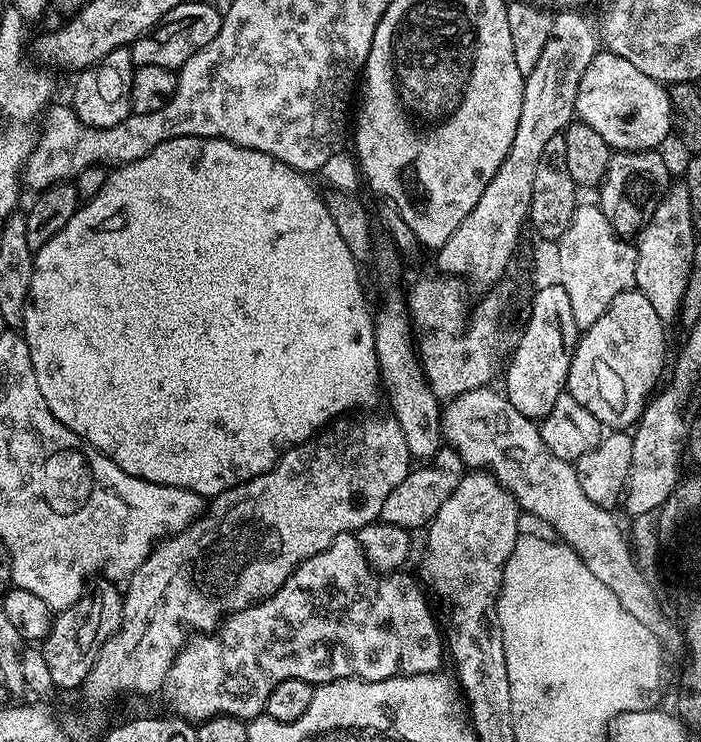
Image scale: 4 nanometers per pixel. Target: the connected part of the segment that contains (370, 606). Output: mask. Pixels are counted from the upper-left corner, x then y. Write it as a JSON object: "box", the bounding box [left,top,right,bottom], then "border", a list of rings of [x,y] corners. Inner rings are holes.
{"box":[162,532,446,722],"border":[[[351,532],[338,534],[326,550],[314,554],[310,558],[302,561],[298,567],[286,578],[284,585],[276,591],[273,596],[268,596],[265,600],[259,600],[256,604],[251,604],[249,608],[244,608],[240,612],[233,612],[214,634],[196,634],[185,643],[180,649],[180,653],[174,658],[170,670],[164,679],[162,696],[168,699],[168,704],[177,717],[189,722],[203,722],[215,716],[233,716],[245,722],[251,722],[261,715],[268,707],[270,694],[274,694],[274,686],[280,685],[287,680],[301,680],[313,686],[322,684],[332,684],[335,680],[351,680],[359,678],[361,680],[385,680],[401,672],[406,676],[417,676],[427,672],[439,673],[440,667],[444,664],[444,654],[446,658],[446,640],[440,637],[440,632],[436,629],[436,620],[432,617],[432,608],[428,605],[428,600],[424,597],[424,592],[420,589],[420,584],[412,576],[407,576],[407,571],[390,572],[381,574],[375,572],[368,565],[368,559],[364,556],[362,546],[357,542],[355,535]]]}

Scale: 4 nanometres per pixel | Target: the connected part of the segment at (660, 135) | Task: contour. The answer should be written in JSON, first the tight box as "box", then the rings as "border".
{"box":[576,50,674,152],"border":[[[607,50],[597,52],[590,66],[586,66],[586,74],[582,74],[582,86],[578,86],[576,99],[576,116],[579,123],[592,127],[609,148],[621,152],[659,149],[659,144],[674,132],[668,88],[659,80],[642,74],[642,70],[626,62],[626,58]]]}

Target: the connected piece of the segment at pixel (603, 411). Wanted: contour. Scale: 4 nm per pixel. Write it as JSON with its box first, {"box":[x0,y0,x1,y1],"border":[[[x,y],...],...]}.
{"box":[567,290,666,429],"border":[[[639,290],[618,294],[618,298],[610,302],[606,314],[602,314],[594,326],[579,333],[568,371],[567,395],[586,406],[586,410],[609,429],[631,429],[666,372],[664,328],[665,321],[658,318],[646,294]]]}

